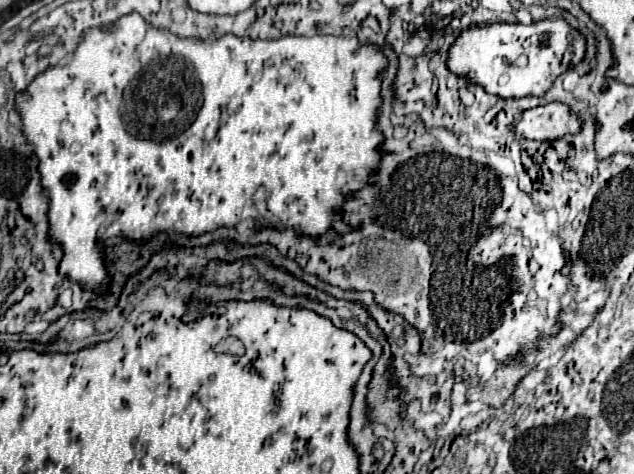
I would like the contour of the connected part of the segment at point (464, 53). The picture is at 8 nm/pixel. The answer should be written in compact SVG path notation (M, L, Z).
M544 19L538 23L522 25L522 23L494 23L486 27L470 27L456 39L456 43L450 47L448 53L448 69L460 77L472 79L472 83L478 83L486 89L486 93L500 95L502 99L520 99L520 97L544 97L546 91L554 85L556 77L566 73L570 67L576 67L586 53L584 37L572 29L564 19Z

